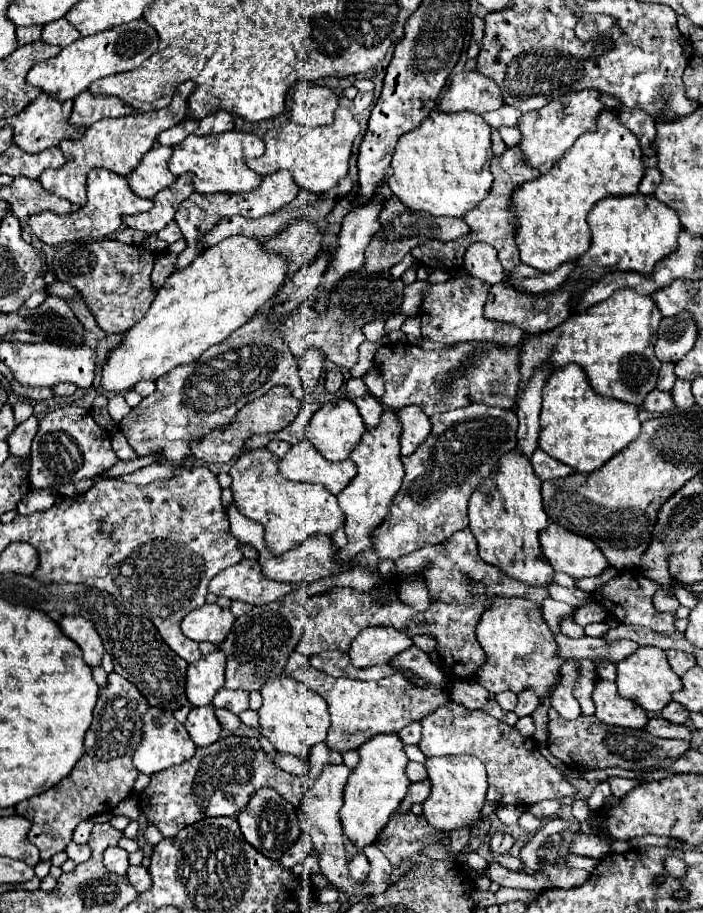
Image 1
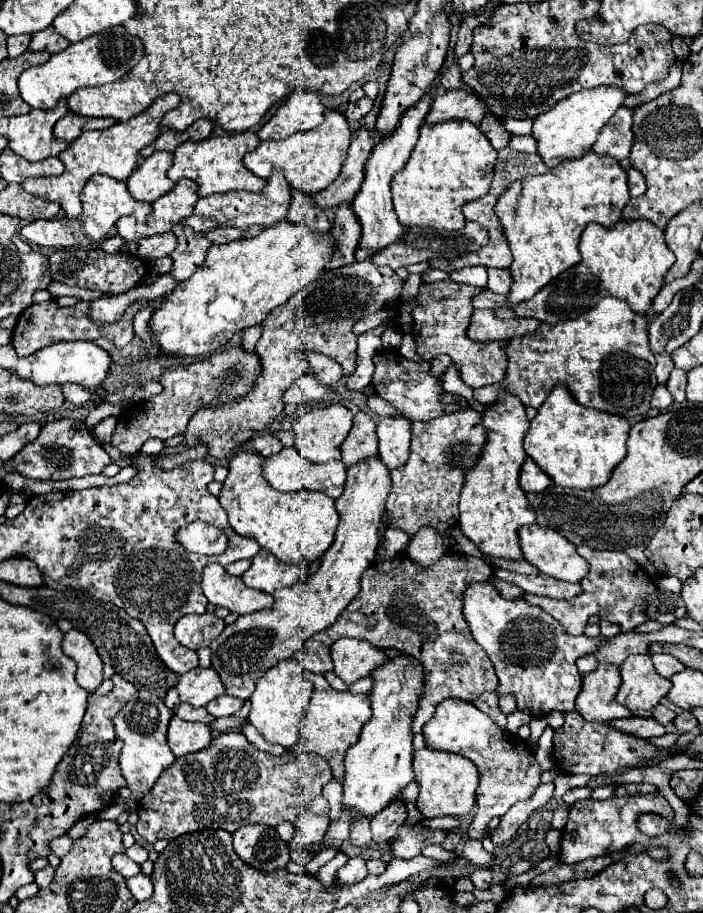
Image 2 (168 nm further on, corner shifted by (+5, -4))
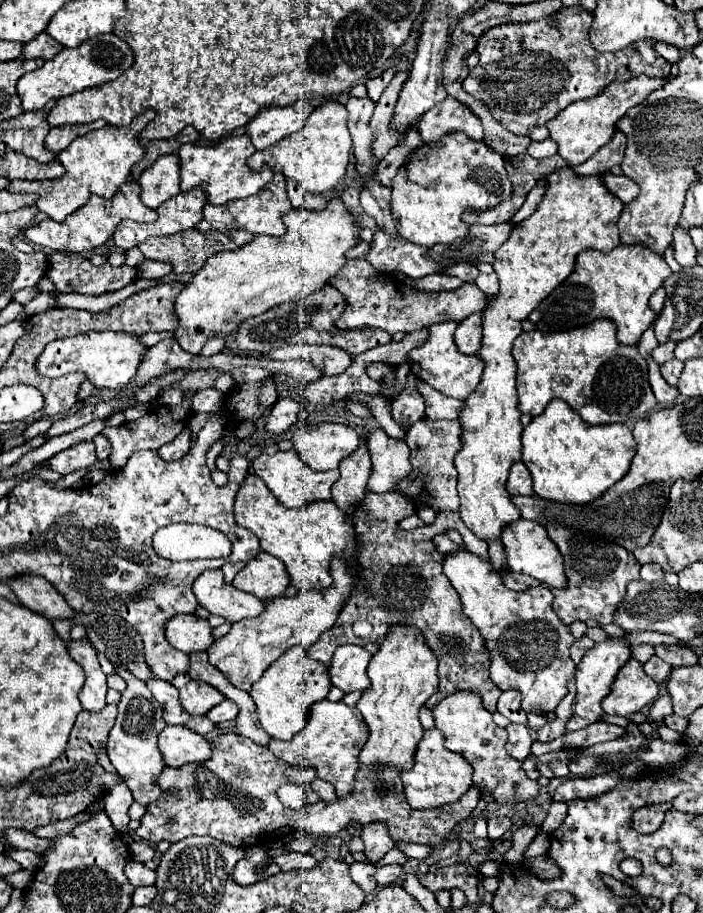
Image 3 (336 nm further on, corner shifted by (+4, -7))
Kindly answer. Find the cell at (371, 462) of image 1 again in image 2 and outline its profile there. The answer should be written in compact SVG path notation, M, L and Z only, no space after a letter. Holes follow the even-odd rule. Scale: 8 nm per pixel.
M370 458L368 462L360 462L348 470L348 478L344 484L342 496L336 500L336 510L340 514L340 524L336 530L336 538L332 546L322 554L322 562L318 570L308 576L308 580L300 580L294 586L280 588L276 590L274 604L266 610L260 610L256 614L246 614L240 616L234 624L228 624L224 632L210 644L212 650L212 668L218 672L222 678L222 684L226 686L226 692L230 696L236 696L240 700L248 700L252 696L252 690L258 682L258 678L264 674L264 668L272 668L280 660L286 660L294 656L296 650L302 648L302 644L312 638L314 634L326 630L336 622L340 612L358 596L360 592L360 576L362 572L374 562L376 548L378 548L378 524L382 518L382 512L386 508L386 496L388 496L388 486L390 486L390 472L388 468L380 462L380 458Z

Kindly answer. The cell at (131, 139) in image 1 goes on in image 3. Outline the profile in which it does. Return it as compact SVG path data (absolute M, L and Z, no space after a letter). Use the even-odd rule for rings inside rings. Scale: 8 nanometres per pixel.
M145 111L137 115L131 125L127 127L111 127L105 125L99 131L91 131L85 137L77 137L67 149L59 153L59 161L65 167L65 175L59 179L47 179L47 181L27 181L19 179L9 183L9 191L13 193L37 193L37 209L47 213L53 221L65 221L67 215L83 207L91 193L97 193L101 197L111 197L129 177L131 167L143 159L145 147L139 141L141 131L149 125L149 121L155 119L155 111Z

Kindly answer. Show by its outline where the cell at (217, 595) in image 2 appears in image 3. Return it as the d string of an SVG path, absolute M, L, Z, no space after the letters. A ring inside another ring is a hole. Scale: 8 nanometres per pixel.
M207 569L193 583L193 593L201 607L213 615L221 615L227 621L241 621L249 617L259 617L265 611L265 601L225 585L221 569Z

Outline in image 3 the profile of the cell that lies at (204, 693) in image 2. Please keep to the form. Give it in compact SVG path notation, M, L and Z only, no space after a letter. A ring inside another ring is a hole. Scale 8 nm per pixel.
M189 681L181 689L181 705L191 715L205 715L211 707L219 705L225 699L225 695L203 681Z

